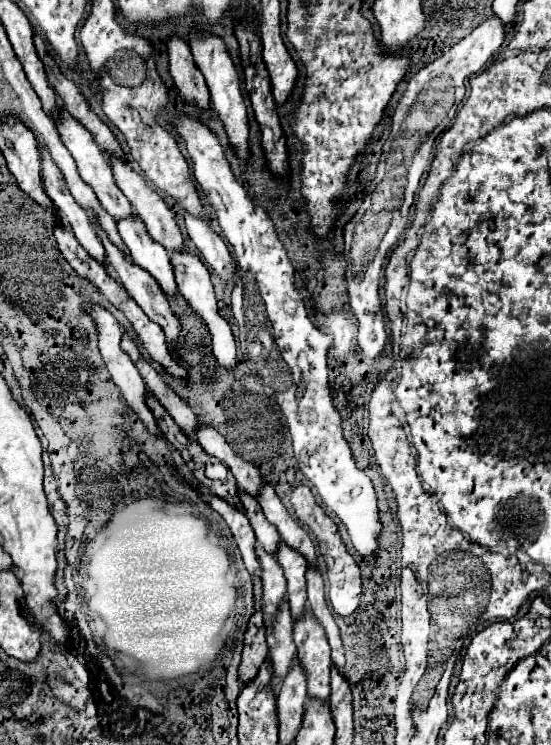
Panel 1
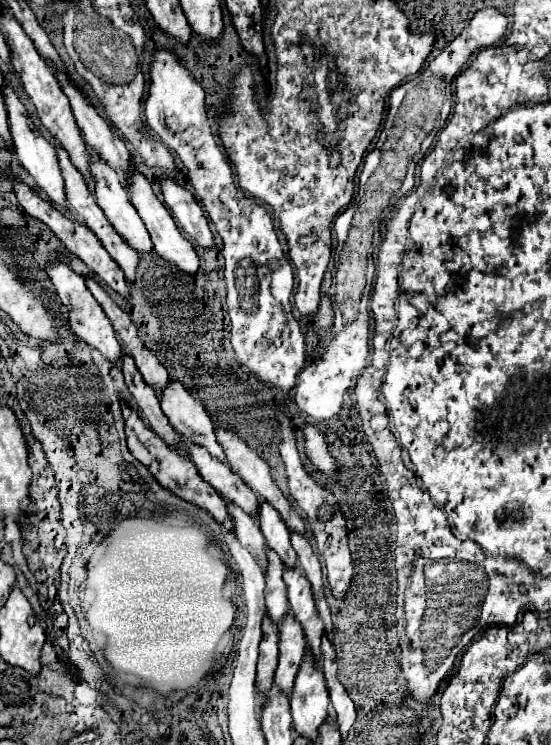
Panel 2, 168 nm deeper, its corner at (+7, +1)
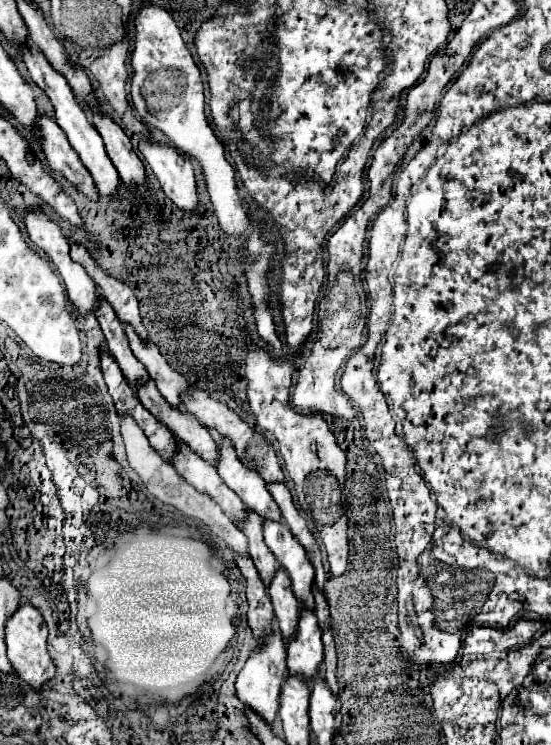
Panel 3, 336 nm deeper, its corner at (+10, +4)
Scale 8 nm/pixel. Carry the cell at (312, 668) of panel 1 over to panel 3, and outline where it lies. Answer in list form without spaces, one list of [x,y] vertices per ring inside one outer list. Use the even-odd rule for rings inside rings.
[[[265,522],[265,544],[291,578],[291,590],[301,606],[315,610],[313,564],[305,558],[305,550],[301,550],[301,544],[293,538],[289,528],[279,522]]]

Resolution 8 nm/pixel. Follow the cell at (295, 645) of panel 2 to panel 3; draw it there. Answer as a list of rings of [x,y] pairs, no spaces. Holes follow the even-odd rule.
[[[277,570],[273,582],[269,584],[267,590],[269,590],[269,598],[275,608],[277,628],[281,632],[285,644],[289,644],[297,630],[301,608],[299,608],[297,598],[293,598],[293,592],[289,590],[289,578],[287,578],[285,570]]]

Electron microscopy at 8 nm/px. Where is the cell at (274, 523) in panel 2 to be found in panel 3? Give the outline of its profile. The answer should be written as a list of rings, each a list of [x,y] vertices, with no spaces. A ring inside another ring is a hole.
[[[221,442],[221,462],[217,466],[219,476],[225,480],[225,484],[235,490],[235,494],[245,502],[245,506],[253,512],[257,512],[265,520],[283,522],[281,510],[277,502],[273,502],[273,496],[267,490],[267,484],[261,480],[261,476],[247,468],[237,456],[233,446],[229,442]]]

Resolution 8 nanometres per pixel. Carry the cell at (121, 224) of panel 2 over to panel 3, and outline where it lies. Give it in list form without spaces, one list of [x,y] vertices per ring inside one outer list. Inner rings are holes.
[[[31,48],[31,50],[25,52],[23,62],[25,62],[25,66],[27,66],[29,74],[31,74],[31,80],[49,96],[49,100],[51,100],[51,104],[53,104],[53,108],[55,108],[57,124],[59,124],[61,130],[67,134],[67,138],[69,138],[73,150],[79,154],[79,160],[85,164],[85,168],[87,168],[89,174],[93,176],[93,182],[95,182],[99,194],[105,196],[105,198],[115,198],[115,196],[119,194],[119,186],[121,186],[119,174],[117,174],[115,166],[111,164],[111,160],[109,160],[109,156],[107,156],[107,152],[105,152],[103,138],[99,136],[97,128],[89,122],[87,114],[81,110],[81,106],[77,106],[77,102],[73,102],[73,92],[69,92],[69,84],[65,82],[65,78],[61,78],[61,74],[57,74],[57,72],[49,66],[49,62],[45,62],[45,56],[43,56],[39,50],[35,50],[35,48]]]

